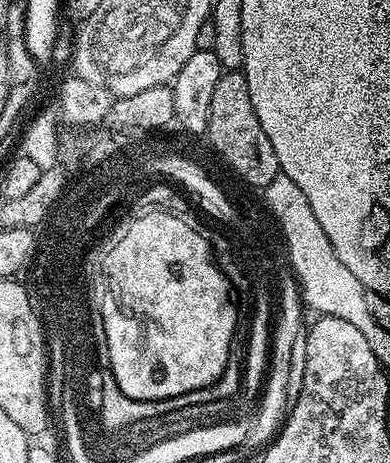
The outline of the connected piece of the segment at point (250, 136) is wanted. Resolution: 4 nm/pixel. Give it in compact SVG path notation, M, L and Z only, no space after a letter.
M224 71L217 79L217 88L213 90L209 104L212 106L212 137L219 149L238 166L240 180L259 187L273 183L281 170L275 166L277 155L273 151L273 143L269 143L269 135L265 135L261 128L261 119L257 119L257 111L253 111L253 99L249 99L249 83L245 75L241 71Z

